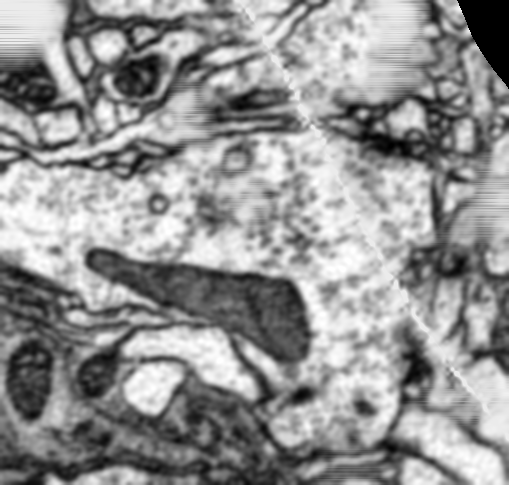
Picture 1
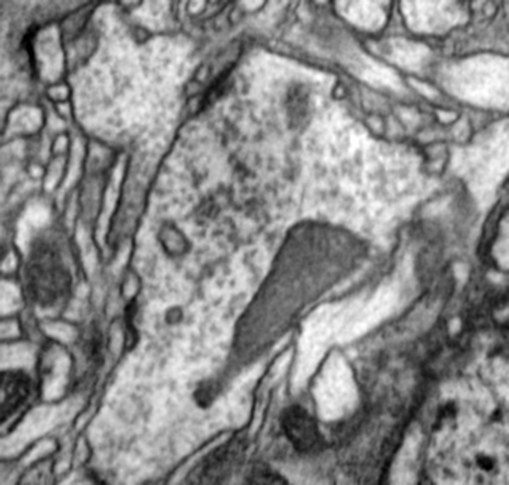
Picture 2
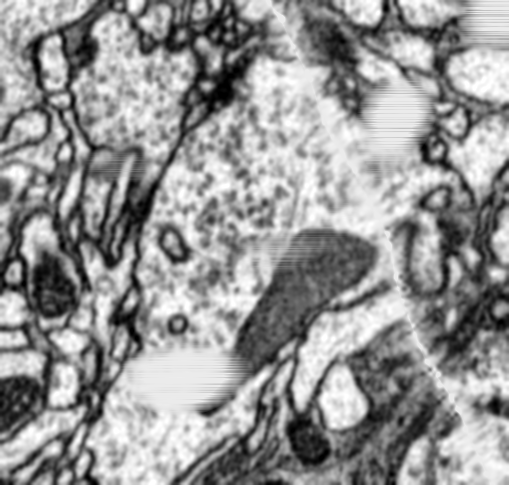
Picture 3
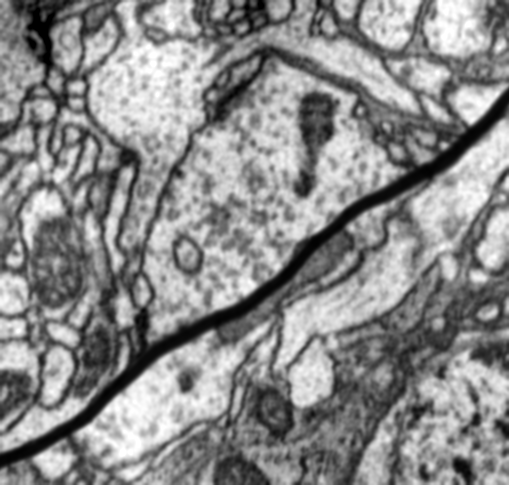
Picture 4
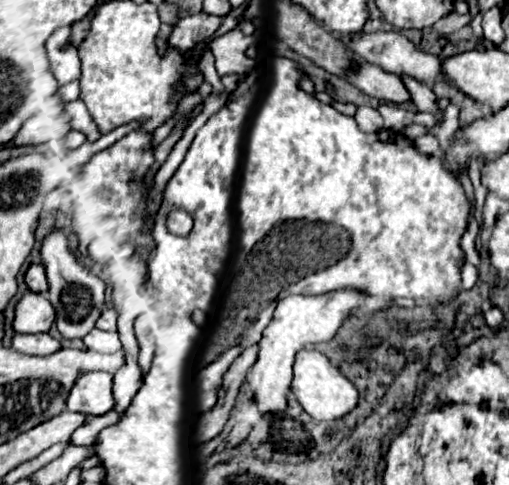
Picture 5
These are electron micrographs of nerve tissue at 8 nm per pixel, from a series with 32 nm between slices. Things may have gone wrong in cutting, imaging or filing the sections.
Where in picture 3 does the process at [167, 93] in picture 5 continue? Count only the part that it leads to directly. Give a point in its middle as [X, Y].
[129, 100]

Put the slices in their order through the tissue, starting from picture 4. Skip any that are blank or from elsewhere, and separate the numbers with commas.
4, 2, 3, 1, 5

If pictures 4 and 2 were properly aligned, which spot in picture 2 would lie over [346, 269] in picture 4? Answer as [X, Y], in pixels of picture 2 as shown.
[357, 275]

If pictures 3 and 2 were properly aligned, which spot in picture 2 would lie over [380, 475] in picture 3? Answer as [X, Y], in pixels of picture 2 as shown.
[376, 467]

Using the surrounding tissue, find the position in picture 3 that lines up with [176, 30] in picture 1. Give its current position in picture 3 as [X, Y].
[24, 243]

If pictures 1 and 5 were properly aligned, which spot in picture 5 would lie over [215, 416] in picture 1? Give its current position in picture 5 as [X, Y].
[371, 339]

